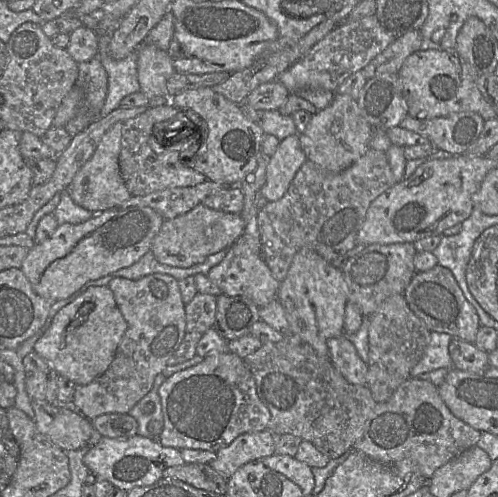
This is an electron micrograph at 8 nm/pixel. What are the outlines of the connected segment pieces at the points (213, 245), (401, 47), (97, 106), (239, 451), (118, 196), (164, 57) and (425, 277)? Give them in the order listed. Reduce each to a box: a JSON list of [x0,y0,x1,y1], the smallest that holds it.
[[151,204,245,267],[363,30,420,80],[65,56,108,138],[210,429,275,479],[66,122,132,213],[137,43,175,99],[404,264,481,343]]

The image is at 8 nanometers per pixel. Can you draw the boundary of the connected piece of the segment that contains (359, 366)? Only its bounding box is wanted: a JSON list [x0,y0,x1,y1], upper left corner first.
[327,333,368,385]

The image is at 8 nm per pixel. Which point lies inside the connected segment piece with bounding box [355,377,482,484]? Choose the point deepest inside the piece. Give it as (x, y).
(414, 423)

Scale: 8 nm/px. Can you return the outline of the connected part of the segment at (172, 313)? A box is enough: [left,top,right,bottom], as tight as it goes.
[73,273,186,421]

